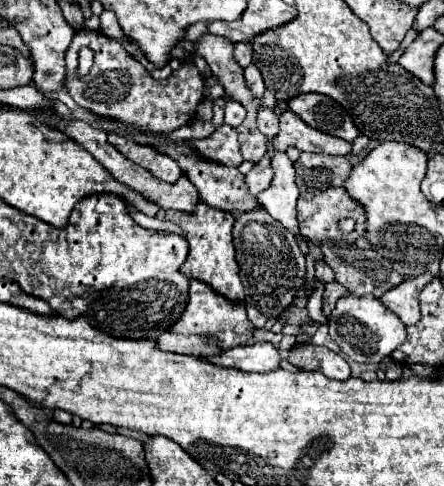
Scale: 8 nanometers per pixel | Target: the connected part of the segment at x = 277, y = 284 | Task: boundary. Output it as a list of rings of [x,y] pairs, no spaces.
[[[255,208],[253,212],[235,218],[233,244],[245,286],[247,318],[255,328],[263,328],[267,320],[277,318],[285,306],[291,304],[295,292],[301,288],[305,276],[305,254],[301,252],[297,238],[281,222],[273,220],[265,208]]]

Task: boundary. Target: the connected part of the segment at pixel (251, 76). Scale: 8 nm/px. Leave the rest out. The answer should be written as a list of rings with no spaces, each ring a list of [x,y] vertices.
[[[249,64],[249,66],[245,68],[245,82],[247,82],[247,86],[253,90],[253,94],[255,94],[257,98],[263,96],[263,92],[265,92],[265,84],[263,84],[261,72],[257,70],[255,64]]]

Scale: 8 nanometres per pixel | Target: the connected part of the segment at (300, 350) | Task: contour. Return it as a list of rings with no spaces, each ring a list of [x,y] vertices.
[[[295,344],[287,360],[301,370],[321,370],[331,380],[347,380],[351,376],[347,360],[325,346]]]

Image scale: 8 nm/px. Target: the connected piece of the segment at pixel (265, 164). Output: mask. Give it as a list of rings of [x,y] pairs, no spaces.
[[[265,154],[257,164],[253,164],[251,172],[245,176],[245,182],[249,186],[249,192],[253,196],[257,196],[259,192],[263,192],[265,188],[269,188],[273,180],[273,170],[271,170],[271,156]]]

